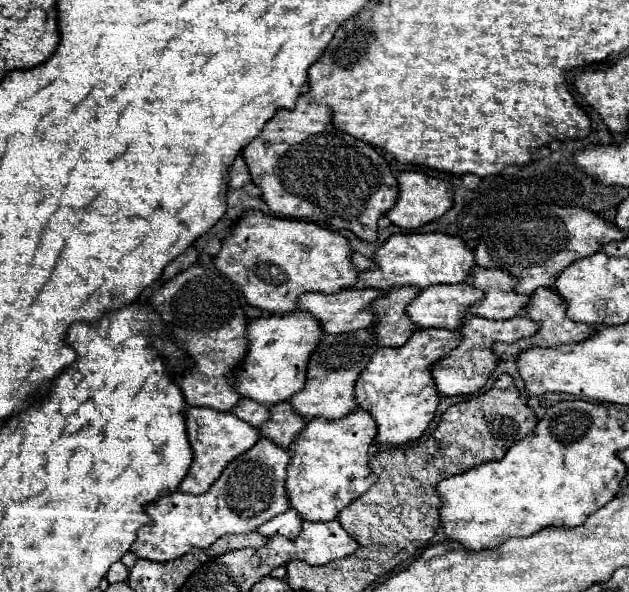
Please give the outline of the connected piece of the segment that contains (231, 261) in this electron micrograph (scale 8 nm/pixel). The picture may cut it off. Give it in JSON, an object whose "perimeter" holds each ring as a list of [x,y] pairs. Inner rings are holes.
{"perimeter":[[[260,210],[246,212],[236,226],[232,228],[232,234],[222,240],[222,250],[214,258],[214,266],[224,272],[244,294],[250,306],[256,306],[260,310],[272,312],[272,314],[286,314],[296,310],[296,298],[304,292],[324,292],[334,294],[342,288],[350,288],[356,284],[356,270],[350,262],[350,246],[344,236],[320,228],[310,222],[302,220],[288,220],[288,218],[274,218]]]}

